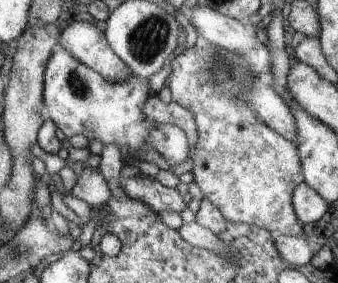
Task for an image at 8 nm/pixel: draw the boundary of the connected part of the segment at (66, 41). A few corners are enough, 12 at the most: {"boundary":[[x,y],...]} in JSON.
{"boundary":[[88,21],[63,26],[58,46],[110,82],[131,70]]}

